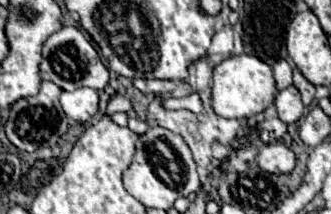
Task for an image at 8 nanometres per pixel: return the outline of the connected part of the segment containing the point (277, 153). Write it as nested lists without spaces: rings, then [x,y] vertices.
[[[283,142],[265,144],[257,154],[257,164],[265,172],[285,174],[295,168],[295,154]]]

